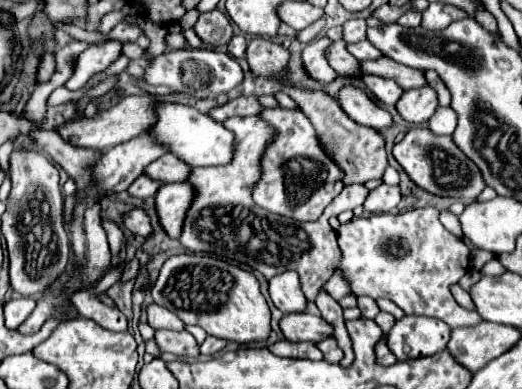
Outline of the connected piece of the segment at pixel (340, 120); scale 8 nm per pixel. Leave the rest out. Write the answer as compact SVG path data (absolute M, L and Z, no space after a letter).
M285 84L283 92L289 94L299 104L299 110L313 122L321 148L325 150L325 154L329 154L329 158L333 158L333 162L345 174L343 176L345 186L355 184L355 182L365 184L367 180L383 178L383 172L389 166L389 162L387 162L387 154L385 154L385 138L377 130L365 128L365 126L353 122L343 112L339 102L333 96L329 96L325 90L307 90L307 88L297 88L297 86Z

